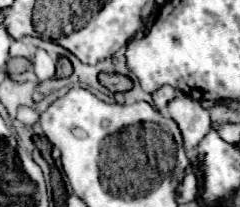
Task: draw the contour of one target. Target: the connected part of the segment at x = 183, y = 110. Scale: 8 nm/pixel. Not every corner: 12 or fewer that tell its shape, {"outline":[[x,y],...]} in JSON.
{"outline":[[187,95],[171,101],[169,115],[187,151],[211,129],[209,109]]}

